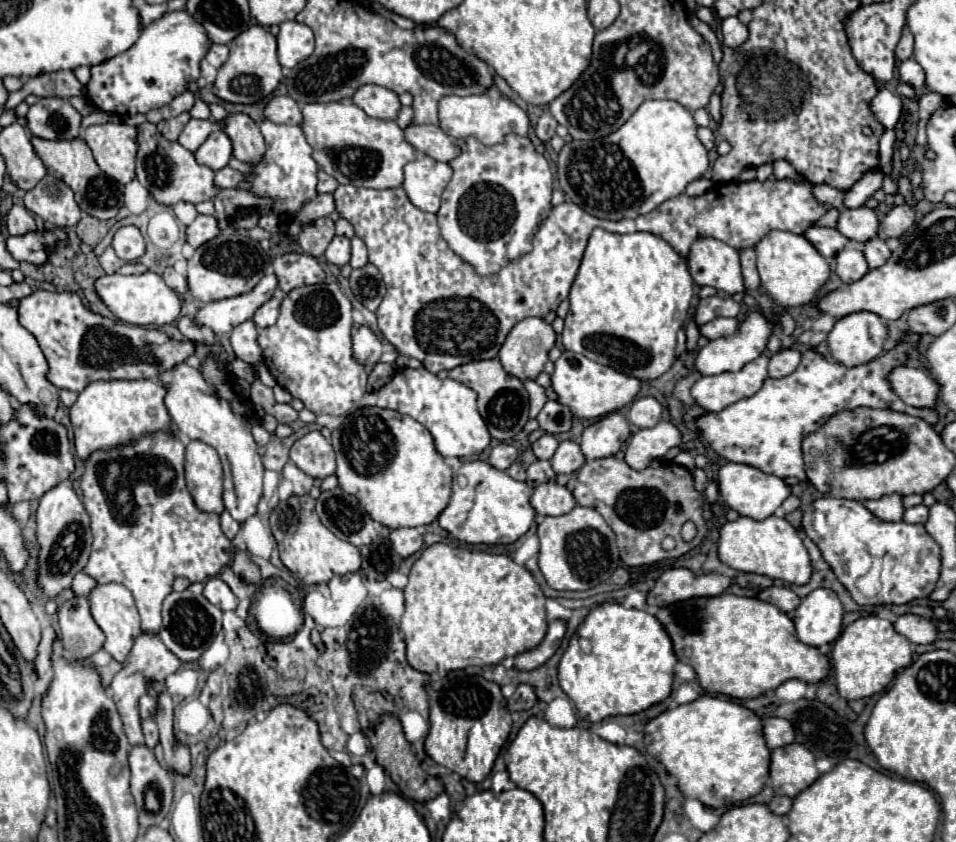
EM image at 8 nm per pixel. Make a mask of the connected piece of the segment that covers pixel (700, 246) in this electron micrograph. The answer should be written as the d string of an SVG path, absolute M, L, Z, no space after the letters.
M698 238L692 244L688 260L690 274L698 286L714 286L724 294L744 292L736 248L714 238Z

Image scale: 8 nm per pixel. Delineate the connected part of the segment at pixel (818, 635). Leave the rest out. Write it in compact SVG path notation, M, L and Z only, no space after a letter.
M834 590L810 592L794 612L796 638L808 646L830 644L840 636L844 608Z

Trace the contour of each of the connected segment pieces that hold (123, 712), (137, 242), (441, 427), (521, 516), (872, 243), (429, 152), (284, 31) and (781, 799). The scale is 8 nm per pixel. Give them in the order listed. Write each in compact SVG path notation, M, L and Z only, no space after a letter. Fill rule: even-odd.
M140 634L138 640L132 646L132 652L128 654L128 664L122 666L122 670L112 678L108 690L112 694L112 700L116 702L118 714L122 718L122 728L124 734L128 738L128 742L132 746L136 744L144 744L144 736L142 736L142 728L140 728L140 716L138 716L138 698L142 694L146 694L152 684L156 682L164 682L172 672L176 672L180 668L180 660L162 644L162 640L158 636L150 636L150 634Z
M122 226L120 230L116 230L112 238L112 248L124 262L136 262L146 250L144 238L136 226Z
M426 368L398 370L394 378L378 390L378 406L408 414L414 420L418 420L424 428L428 428L428 432L434 438L436 450L442 456L456 456L456 458L476 456L492 440L482 416L478 414L474 390L450 378L440 380Z
M482 460L464 462L452 480L452 498L440 512L438 524L462 542L512 544L528 532L536 518L536 512L530 506L530 494L531 484L514 480Z
M872 238L864 244L864 256L866 256L866 262L870 268L880 268L886 264L886 260L890 258L890 250L886 246L886 242L882 238Z
M410 124L404 128L404 140L410 142L416 152L440 162L450 162L454 156L458 156L458 146L438 126Z
M296 20L282 22L276 40L278 40L278 60L284 68L294 68L298 62L306 60L306 56L310 56L314 50L312 30Z
M774 796L772 802L768 804L768 808L770 808L774 814L784 816L784 814L788 814L788 810L792 808L792 798L788 798L788 796Z

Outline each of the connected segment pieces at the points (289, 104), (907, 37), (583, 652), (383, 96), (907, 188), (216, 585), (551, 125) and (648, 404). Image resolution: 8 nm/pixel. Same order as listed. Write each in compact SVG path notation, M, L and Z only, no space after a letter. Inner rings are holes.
M274 96L264 108L264 116L266 120L276 122L276 124L300 124L302 122L302 112L298 104L290 100L290 96Z
M904 26L902 38L900 38L900 42L896 44L896 50L894 50L896 58L898 58L898 60L908 60L908 58L912 58L912 46L914 46L914 38L912 38L908 26Z
M606 602L590 610L571 637L558 664L560 688L576 704L580 718L600 722L610 716L638 714L666 700L672 692L674 664L672 640L656 616Z
M362 86L354 94L352 102L360 106L368 116L380 118L380 120L396 120L400 114L400 100L398 94L390 92L382 86Z
M900 176L900 178L896 180L896 184L898 184L898 192L906 198L906 202L908 202L910 206L916 206L916 200L914 200L914 196L912 196L912 186L910 186L910 180L908 180L906 176Z
M214 576L206 582L204 586L204 596L218 608L222 608L224 612L226 610L236 610L238 606L238 598L234 596L234 592L230 590L230 586L220 578L220 576Z
M548 106L542 108L542 116L538 118L538 124L536 124L536 136L542 140L542 142L548 142L554 134L556 134L556 126L558 122L554 120L554 116L550 114Z
M640 398L630 406L628 420L638 428L654 428L660 422L662 406L656 398Z

